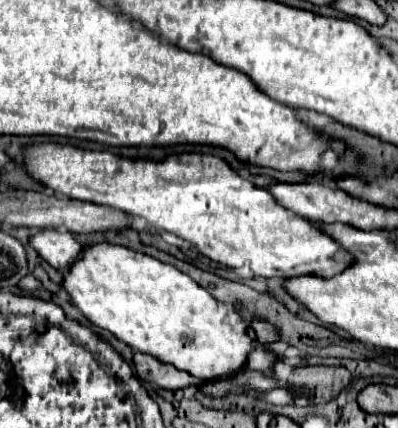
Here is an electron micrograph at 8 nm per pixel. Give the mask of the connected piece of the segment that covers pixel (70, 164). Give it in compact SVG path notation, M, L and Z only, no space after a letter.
M44 143L24 149L28 173L56 195L120 209L142 217L154 229L170 231L194 243L202 255L224 267L250 265L254 277L294 279L314 275L330 279L354 263L354 257L312 221L290 215L276 197L242 179L214 155L184 153L162 163L132 161L108 151L84 151L72 145Z

